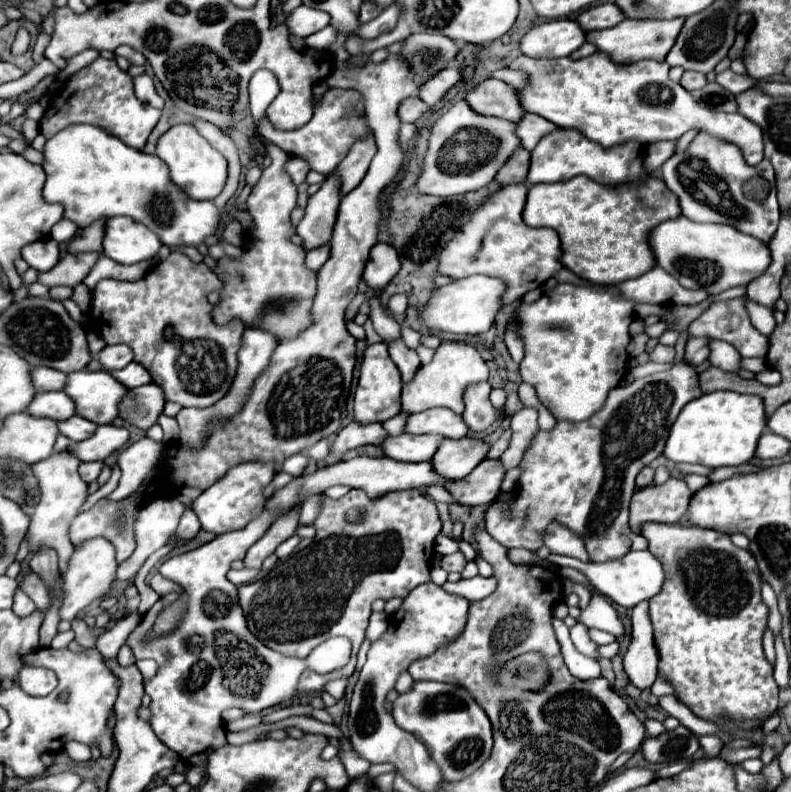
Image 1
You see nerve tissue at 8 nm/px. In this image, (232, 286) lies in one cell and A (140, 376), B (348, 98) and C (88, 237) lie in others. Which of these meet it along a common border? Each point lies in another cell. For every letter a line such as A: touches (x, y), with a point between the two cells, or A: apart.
A: apart
B: touches (274, 143)
C: apart

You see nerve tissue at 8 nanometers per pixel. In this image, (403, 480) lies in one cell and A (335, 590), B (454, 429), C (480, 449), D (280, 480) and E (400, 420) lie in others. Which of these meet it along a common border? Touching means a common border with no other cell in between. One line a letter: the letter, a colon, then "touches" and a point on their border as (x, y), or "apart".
A: touches (385, 493)
B: apart
C: touches (436, 472)
D: touches (279, 489)
E: apart

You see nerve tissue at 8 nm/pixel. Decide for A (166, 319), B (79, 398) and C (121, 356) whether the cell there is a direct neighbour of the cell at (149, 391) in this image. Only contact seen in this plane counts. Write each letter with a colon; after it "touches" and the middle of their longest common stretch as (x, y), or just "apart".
A: touches (161, 388)
B: touches (119, 403)
C: apart

